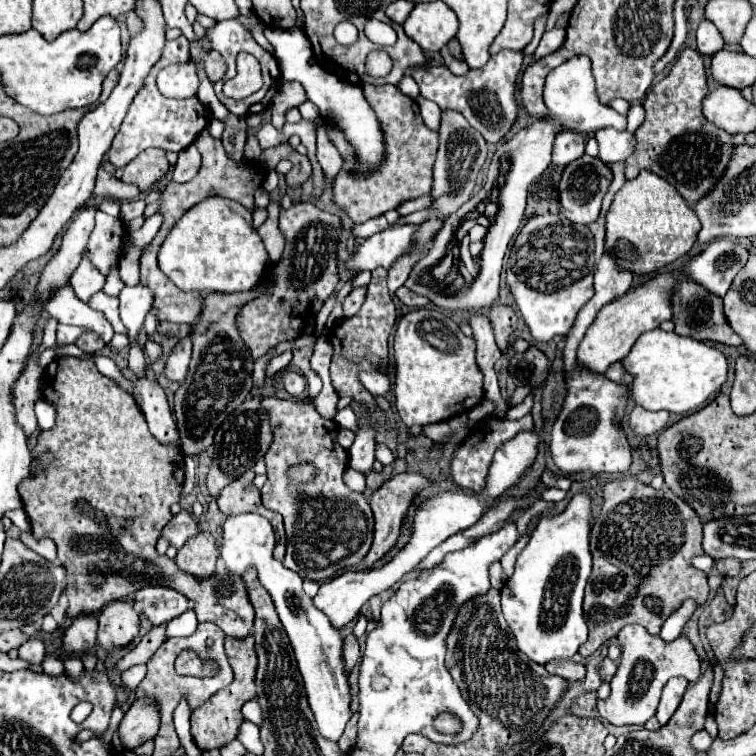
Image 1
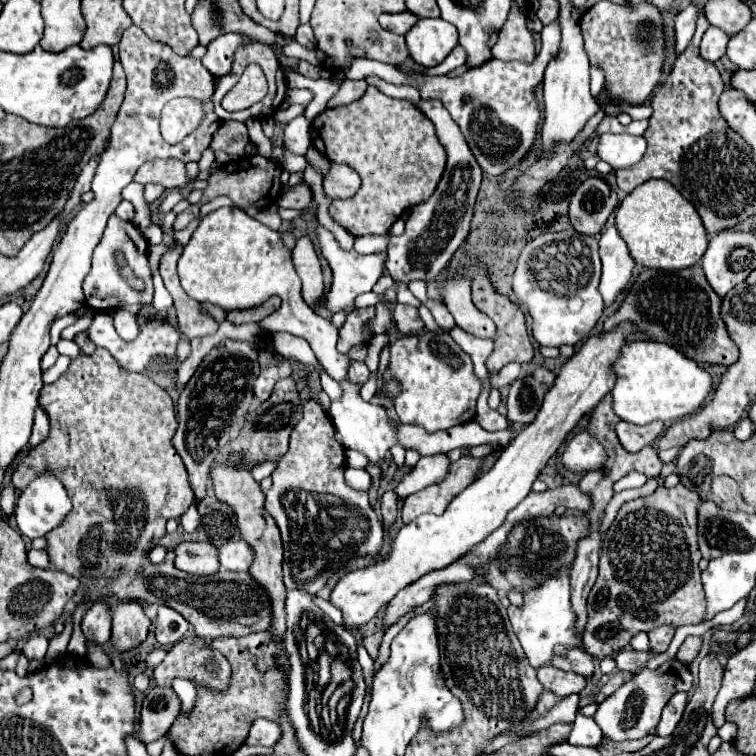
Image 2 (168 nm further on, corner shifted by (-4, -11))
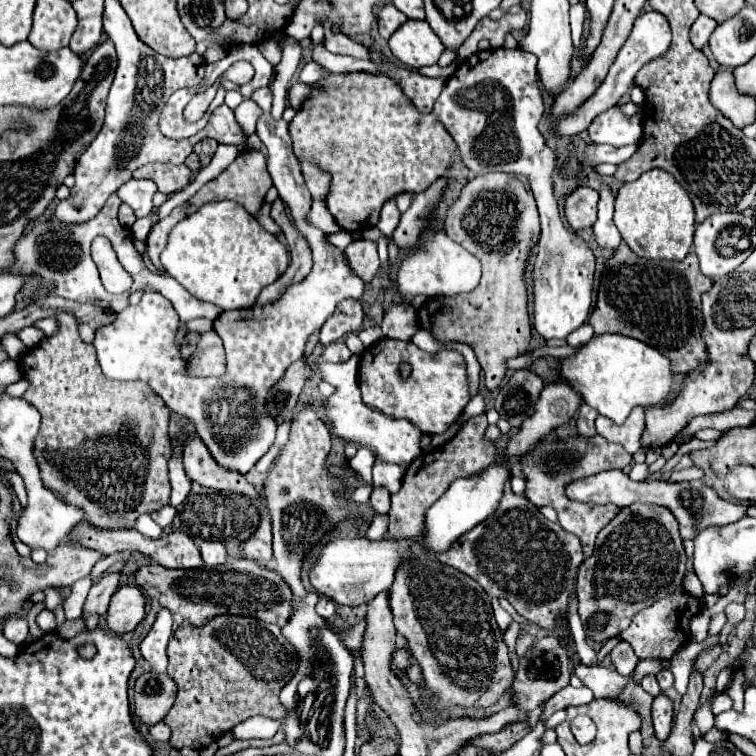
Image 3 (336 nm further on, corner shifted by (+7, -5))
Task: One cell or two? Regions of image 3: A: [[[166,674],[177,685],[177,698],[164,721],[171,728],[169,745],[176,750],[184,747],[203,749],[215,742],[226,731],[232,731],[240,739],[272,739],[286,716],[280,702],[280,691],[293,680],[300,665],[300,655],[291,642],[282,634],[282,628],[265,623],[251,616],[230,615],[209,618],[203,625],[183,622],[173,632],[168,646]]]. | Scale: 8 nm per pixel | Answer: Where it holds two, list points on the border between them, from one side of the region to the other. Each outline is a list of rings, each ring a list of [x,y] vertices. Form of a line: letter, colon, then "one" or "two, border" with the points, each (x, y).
A: two, border (279, 720), (262, 715), (250, 716), (239, 722), (232, 730)

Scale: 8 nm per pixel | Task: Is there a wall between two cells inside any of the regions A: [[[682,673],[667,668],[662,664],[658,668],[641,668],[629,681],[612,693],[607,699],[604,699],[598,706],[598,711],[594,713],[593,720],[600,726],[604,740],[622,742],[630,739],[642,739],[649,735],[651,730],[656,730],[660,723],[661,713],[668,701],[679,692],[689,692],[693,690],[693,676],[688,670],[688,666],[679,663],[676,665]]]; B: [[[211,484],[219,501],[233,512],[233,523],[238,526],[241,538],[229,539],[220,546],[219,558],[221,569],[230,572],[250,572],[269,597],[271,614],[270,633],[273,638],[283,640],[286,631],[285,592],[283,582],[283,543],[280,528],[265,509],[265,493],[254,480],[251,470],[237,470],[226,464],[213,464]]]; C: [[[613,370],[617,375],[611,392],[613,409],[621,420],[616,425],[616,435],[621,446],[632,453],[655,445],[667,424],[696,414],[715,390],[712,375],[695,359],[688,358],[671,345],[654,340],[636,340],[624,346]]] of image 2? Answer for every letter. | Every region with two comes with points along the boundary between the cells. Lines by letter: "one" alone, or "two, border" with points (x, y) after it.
A: one
B: two, border (241, 538), (254, 552), (254, 558), (249, 566), (249, 571)
C: two, border (621, 420), (634, 424), (645, 424), (659, 419), (667, 423)

